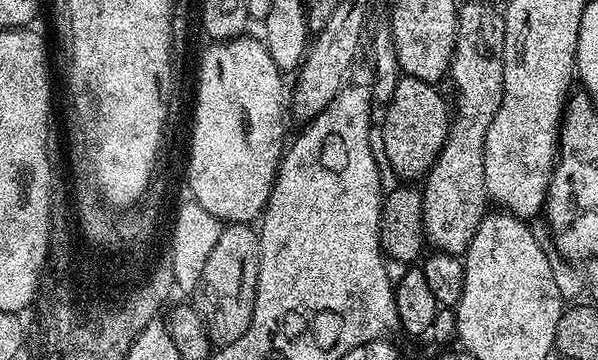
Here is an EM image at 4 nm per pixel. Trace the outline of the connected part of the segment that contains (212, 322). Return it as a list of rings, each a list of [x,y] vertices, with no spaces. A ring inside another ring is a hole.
[[[230,223],[221,226],[220,236],[211,249],[200,282],[208,286],[208,295],[217,301],[216,307],[203,308],[204,327],[213,344],[230,343],[246,333],[255,305],[256,282],[259,273],[260,236],[255,226]]]

